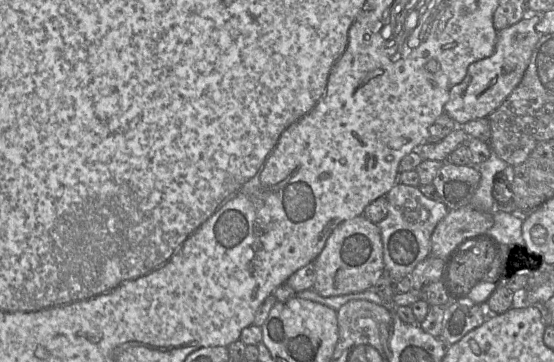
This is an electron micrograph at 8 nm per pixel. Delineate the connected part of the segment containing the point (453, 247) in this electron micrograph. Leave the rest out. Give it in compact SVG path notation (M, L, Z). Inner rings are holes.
M469 205L449 210L431 236L431 255L450 260L465 242L488 233L493 224L492 214Z

